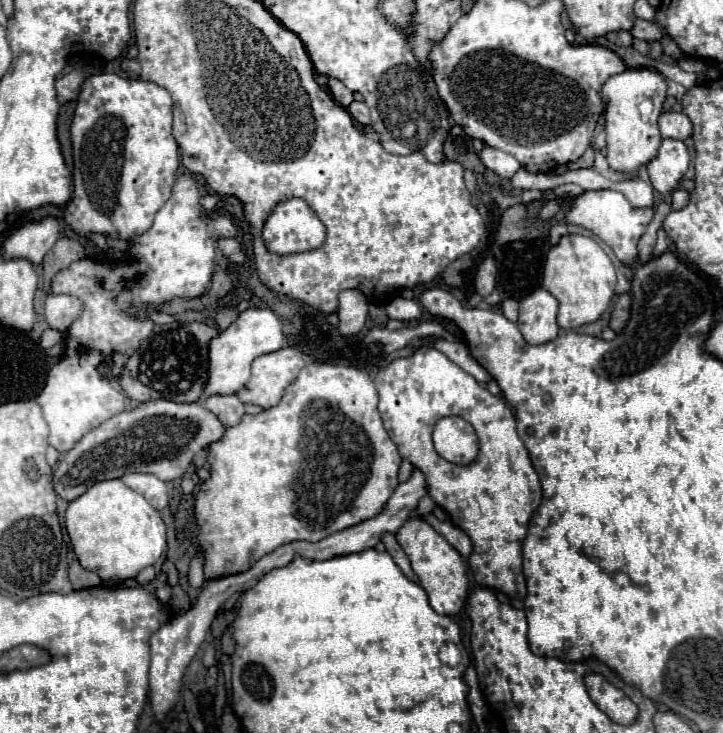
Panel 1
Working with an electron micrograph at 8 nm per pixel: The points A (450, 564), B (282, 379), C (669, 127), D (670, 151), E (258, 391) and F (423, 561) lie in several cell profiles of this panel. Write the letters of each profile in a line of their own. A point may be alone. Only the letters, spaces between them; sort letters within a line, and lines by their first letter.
A F
B E
C
D

